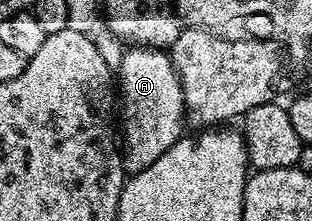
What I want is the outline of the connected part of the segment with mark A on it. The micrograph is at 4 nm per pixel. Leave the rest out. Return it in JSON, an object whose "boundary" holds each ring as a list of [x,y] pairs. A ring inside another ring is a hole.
{"boundary":[[[134,46],[118,64],[118,102],[123,166],[127,175],[141,173],[183,135],[184,91],[171,57],[163,49]]]}

